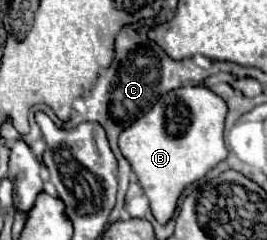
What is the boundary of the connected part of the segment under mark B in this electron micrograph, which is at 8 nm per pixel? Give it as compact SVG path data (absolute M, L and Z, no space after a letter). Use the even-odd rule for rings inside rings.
M181 86L173 92L167 92L145 116L135 120L129 128L125 128L125 132L121 132L119 148L123 156L131 162L131 168L135 170L139 184L145 190L145 196L149 198L157 222L165 224L173 216L177 200L187 184L197 182L213 166L227 158L227 148L223 142L225 116L227 104L221 96L209 92L209 88L205 86ZM177 102L185 104L191 116L189 126L177 136L171 136L165 128L165 110L169 104Z

